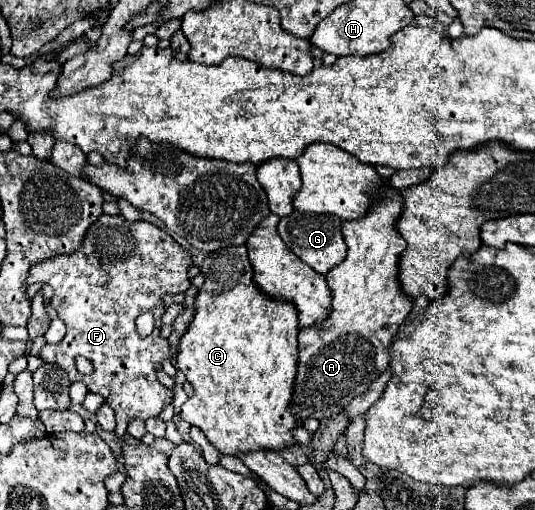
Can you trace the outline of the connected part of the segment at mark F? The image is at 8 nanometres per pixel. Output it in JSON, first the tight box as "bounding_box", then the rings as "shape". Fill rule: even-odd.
{"bounding_box":[26,213,192,435],"shape":[[[102,213],[94,225],[86,231],[86,237],[76,253],[70,255],[58,255],[50,257],[46,261],[40,261],[38,265],[32,265],[26,285],[32,283],[48,283],[54,289],[54,295],[50,299],[50,305],[58,311],[58,317],[66,323],[68,333],[64,339],[56,345],[44,345],[40,351],[40,357],[44,361],[56,361],[70,377],[70,381],[82,381],[90,393],[98,393],[106,399],[106,403],[116,413],[116,435],[126,435],[126,425],[134,419],[146,421],[148,417],[158,417],[162,409],[172,403],[174,391],[164,387],[158,381],[158,369],[162,367],[164,359],[170,359],[170,349],[166,339],[160,337],[162,327],[162,295],[164,293],[184,293],[190,287],[188,281],[188,269],[192,265],[192,255],[182,245],[178,245],[166,231],[160,227],[148,223],[148,221],[128,221],[122,215],[106,215]],[[140,313],[152,313],[156,319],[154,331],[148,337],[140,337],[136,331],[136,317]],[[84,355],[94,363],[94,373],[84,377],[76,369],[76,357]]]}

